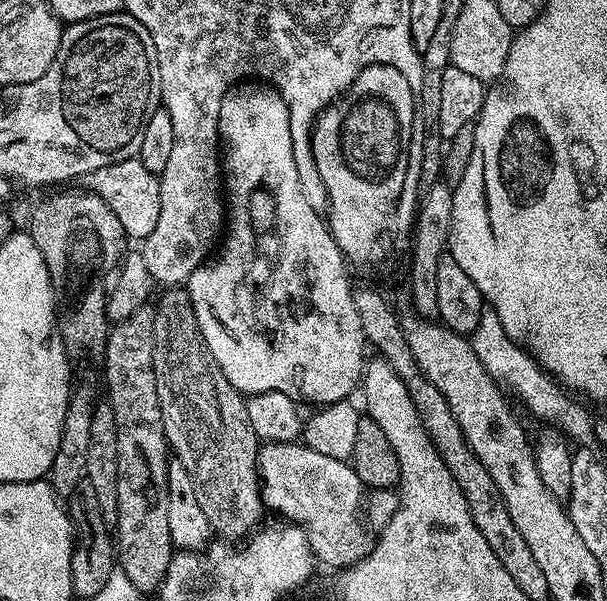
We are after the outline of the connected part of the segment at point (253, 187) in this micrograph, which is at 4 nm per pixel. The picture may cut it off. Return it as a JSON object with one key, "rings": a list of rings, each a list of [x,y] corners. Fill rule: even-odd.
{"rings":[[[235,85],[222,95],[218,137],[224,155],[228,221],[220,249],[192,272],[184,288],[192,300],[208,352],[212,352],[224,376],[236,383],[243,395],[271,390],[317,404],[344,401],[353,395],[353,390],[355,393],[359,389],[364,369],[364,358],[361,358],[364,342],[353,303],[352,283],[346,275],[348,262],[330,234],[323,215],[308,204],[300,188],[296,160],[292,156],[288,104],[284,104],[273,85],[262,85],[266,86]],[[230,350],[254,350],[254,378],[250,374],[238,378],[238,362],[230,358]]]}

